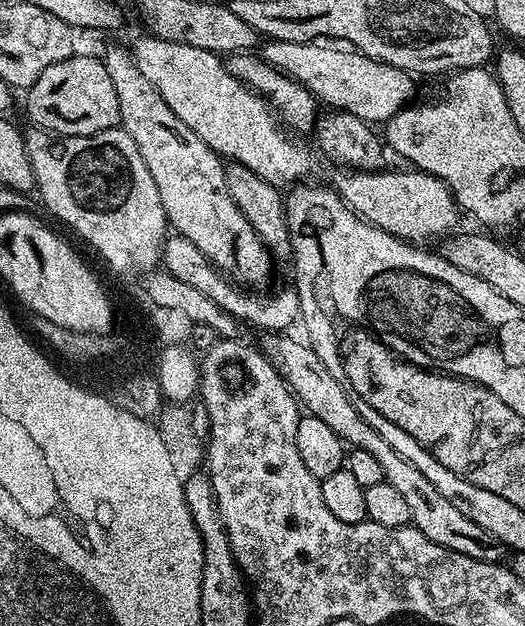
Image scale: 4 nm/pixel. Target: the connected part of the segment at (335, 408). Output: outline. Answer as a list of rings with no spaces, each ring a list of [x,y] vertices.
[[[269,331],[262,334],[259,348],[276,371],[284,378],[286,385],[292,390],[302,408],[315,418],[322,419],[331,431],[335,431],[345,444],[352,448],[368,451],[382,465],[384,481],[398,489],[412,515],[414,528],[423,532],[429,542],[447,547],[457,554],[465,554],[468,558],[498,564],[507,554],[506,546],[497,537],[490,535],[485,528],[479,527],[474,520],[467,518],[457,507],[418,468],[407,463],[405,459],[362,416],[355,411],[349,396],[343,387],[326,369],[319,359],[318,353],[304,340],[297,341],[290,334]]]

